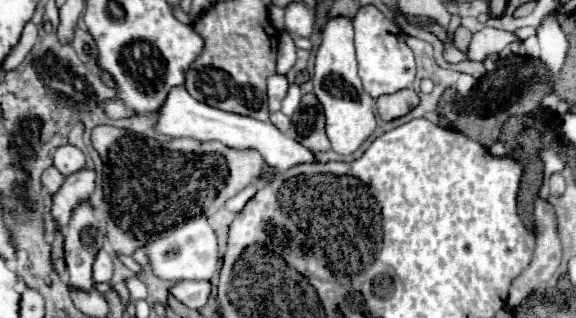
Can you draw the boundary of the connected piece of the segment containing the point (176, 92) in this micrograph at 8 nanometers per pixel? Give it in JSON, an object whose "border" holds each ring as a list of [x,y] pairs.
{"border":[[[173,86],[165,98],[165,104],[161,108],[157,108],[153,118],[155,118],[155,130],[159,134],[171,136],[171,138],[187,136],[187,138],[201,140],[201,142],[217,140],[217,142],[221,142],[229,148],[237,148],[237,150],[251,150],[253,148],[277,172],[285,172],[285,170],[289,170],[297,164],[305,164],[305,162],[319,162],[311,150],[307,150],[303,144],[295,142],[287,134],[283,134],[271,122],[261,122],[261,120],[255,120],[251,116],[223,112],[219,108],[207,106],[205,102],[195,100],[185,90],[185,86]]]}

